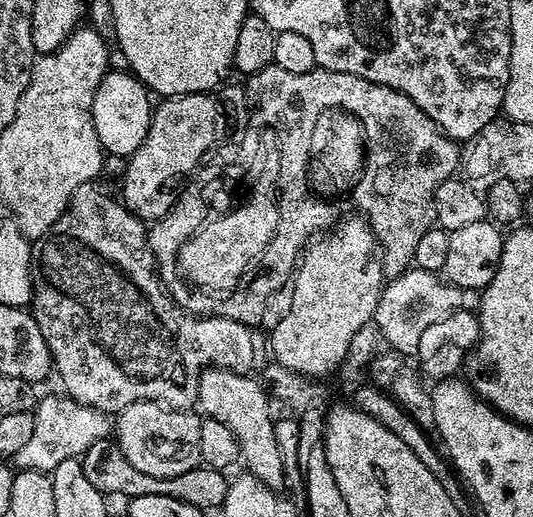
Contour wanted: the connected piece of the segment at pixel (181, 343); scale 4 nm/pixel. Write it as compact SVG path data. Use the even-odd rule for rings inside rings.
M95 183L83 184L74 190L74 194L68 203L68 209L61 214L58 222L54 222L35 241L32 249L32 303L30 311L42 330L42 338L46 338L46 346L52 355L55 375L60 375L64 383L63 391L79 404L85 404L91 408L97 408L100 412L118 414L126 406L143 400L153 400L156 404L162 404L166 408L179 408L188 410L196 404L198 398L198 382L200 373L205 368L228 368L231 372L251 373L256 364L256 344L252 341L253 329L240 321L231 320L215 314L208 316L195 316L187 312L180 304L175 304L167 296L165 285L160 281L160 273L157 271L156 260L152 256L151 246L148 244L149 229L145 221L126 207L119 199L107 196L96 189Z

